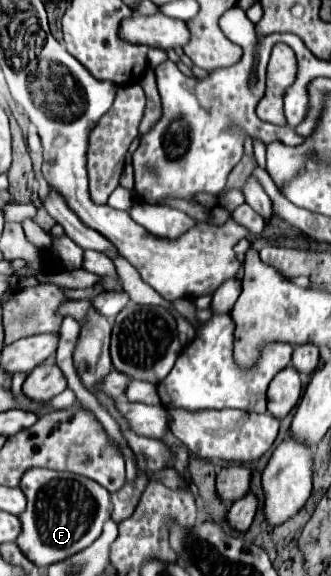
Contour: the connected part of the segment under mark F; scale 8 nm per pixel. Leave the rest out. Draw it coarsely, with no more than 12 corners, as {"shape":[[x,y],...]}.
{"shape":[[31,468],[17,546],[65,560],[111,518],[95,480]]}

